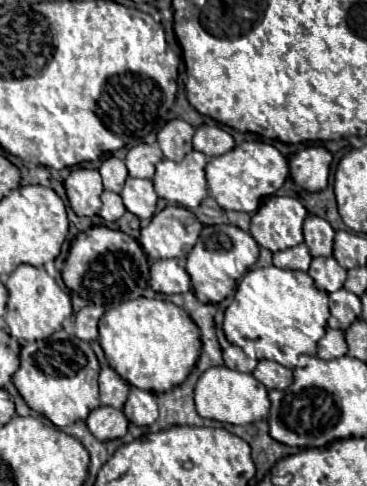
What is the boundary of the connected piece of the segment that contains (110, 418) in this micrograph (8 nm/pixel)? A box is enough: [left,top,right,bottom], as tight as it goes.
[86,406,128,442]

